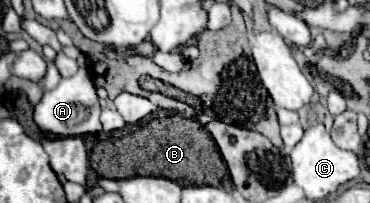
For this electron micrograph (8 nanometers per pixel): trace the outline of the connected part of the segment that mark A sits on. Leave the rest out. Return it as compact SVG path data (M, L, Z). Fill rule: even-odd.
M80 69L74 77L62 79L58 83L58 87L54 87L52 91L44 91L42 99L34 105L32 117L34 117L34 123L42 135L74 137L74 135L98 133L102 129L102 125L100 125L100 103L98 103L98 95L96 95L90 73L86 69Z

